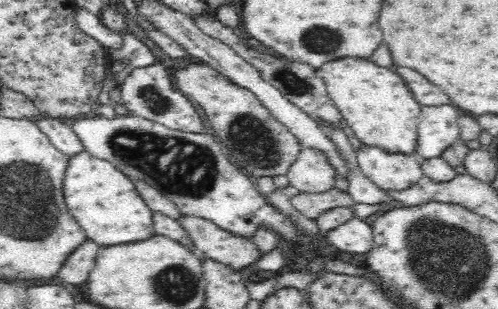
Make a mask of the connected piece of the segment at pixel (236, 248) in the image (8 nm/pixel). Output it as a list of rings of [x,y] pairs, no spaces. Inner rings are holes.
[[[182,216],[178,222],[188,231],[191,242],[208,258],[231,265],[236,270],[256,264],[266,256],[267,252],[251,237],[220,228],[211,220]]]

